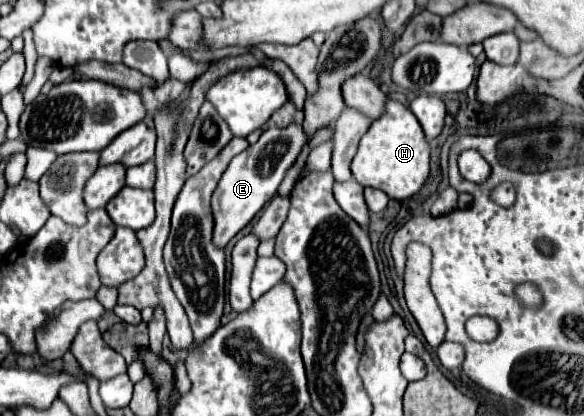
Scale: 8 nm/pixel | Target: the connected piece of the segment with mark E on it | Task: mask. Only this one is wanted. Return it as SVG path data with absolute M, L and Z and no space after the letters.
M288 124L286 128L268 128L262 132L260 140L254 146L248 146L244 152L232 158L230 166L222 174L220 184L212 194L212 212L216 220L214 244L224 248L232 236L236 236L260 210L268 204L284 180L286 172L298 160L302 148L308 144L308 134L302 124Z

